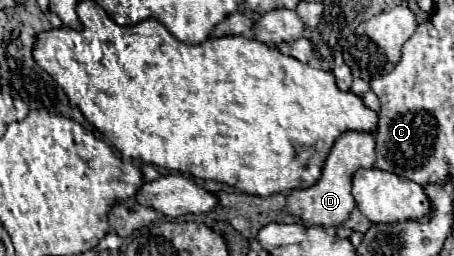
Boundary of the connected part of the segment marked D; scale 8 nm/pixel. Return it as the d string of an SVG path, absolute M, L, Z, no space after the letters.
M355 130L343 132L335 140L335 144L323 164L323 172L321 172L321 178L317 180L317 184L289 192L289 196L287 196L289 214L299 216L305 226L331 228L331 226L343 224L349 218L351 210L355 208L355 200L351 196L351 178L353 178L355 170L371 168L375 164L375 136L377 136L375 132L355 132Z

